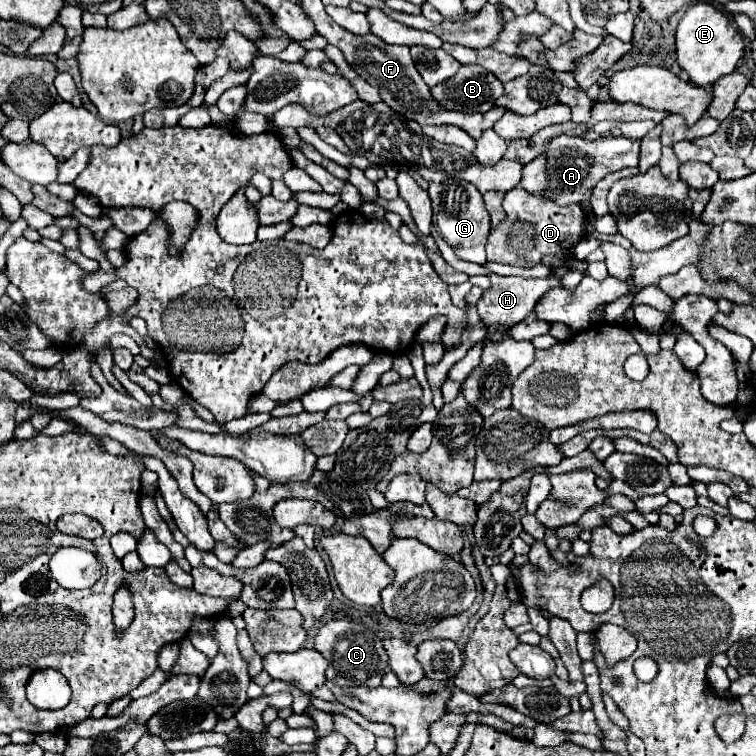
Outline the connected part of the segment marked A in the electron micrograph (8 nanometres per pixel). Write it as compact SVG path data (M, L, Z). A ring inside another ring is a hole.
M559 135L547 147L549 159L549 191L547 197L555 199L555 203L585 203L591 197L593 187L601 181L607 173L619 171L623 167L637 167L639 163L639 139L627 137L599 137L595 141L585 141L583 137L569 137Z

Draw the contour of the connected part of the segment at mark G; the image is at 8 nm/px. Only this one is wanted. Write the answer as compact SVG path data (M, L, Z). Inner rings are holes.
M449 179L443 183L429 183L429 197L433 201L433 225L437 233L453 247L456 255L465 261L484 265L487 261L485 247L487 235L491 231L489 213L485 209L483 195L473 183L463 179Z

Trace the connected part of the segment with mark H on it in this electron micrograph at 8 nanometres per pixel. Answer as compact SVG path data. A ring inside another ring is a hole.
M489 273L489 281L491 281L491 287L477 301L479 315L481 315L483 323L489 325L489 333L495 333L499 329L497 323L505 323L505 327L511 327L511 325L523 321L531 313L531 307L535 305L535 299L541 299L541 295L545 295L551 287L559 287L561 285L561 277L557 277L555 273L551 273L545 279L501 277L501 275Z

